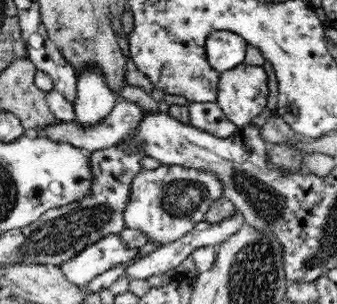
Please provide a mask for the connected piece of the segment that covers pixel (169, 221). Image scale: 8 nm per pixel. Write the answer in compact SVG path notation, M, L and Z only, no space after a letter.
M161 165L152 171L143 170L134 177L130 201L124 209L126 228L139 229L149 236L149 243L166 247L187 235L205 215L210 205L222 197L219 177L209 171L187 169L180 165Z

